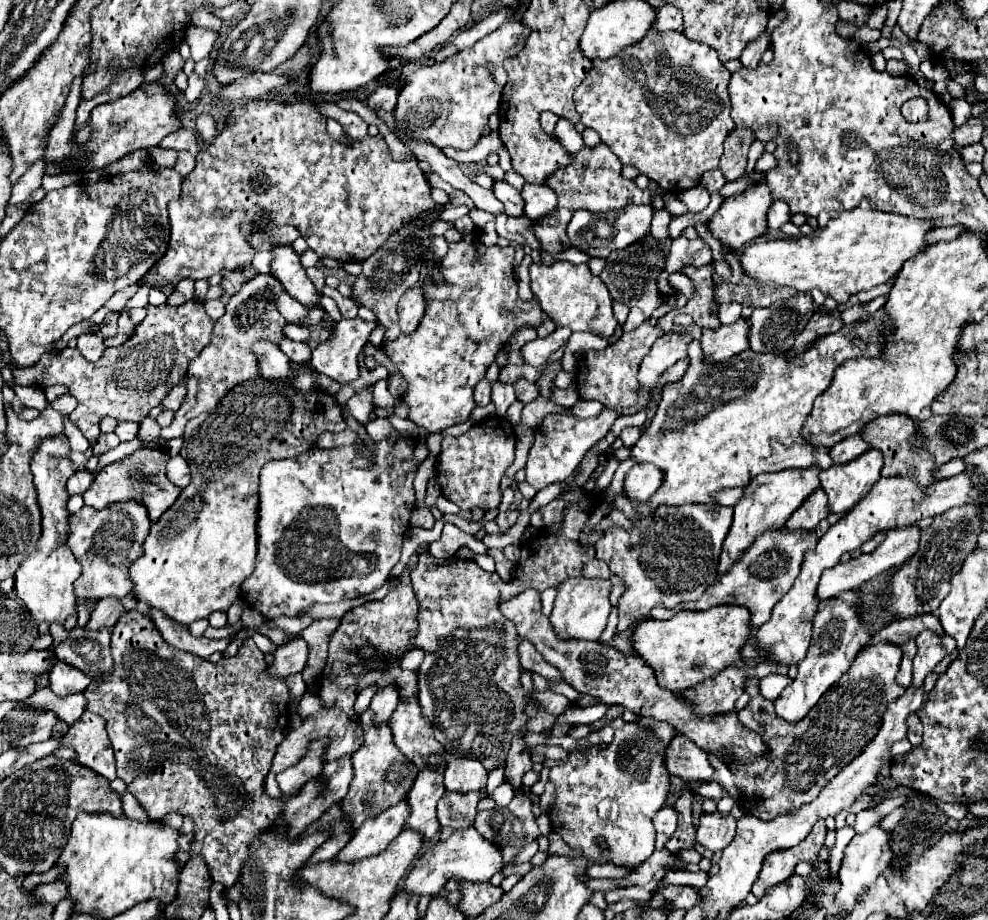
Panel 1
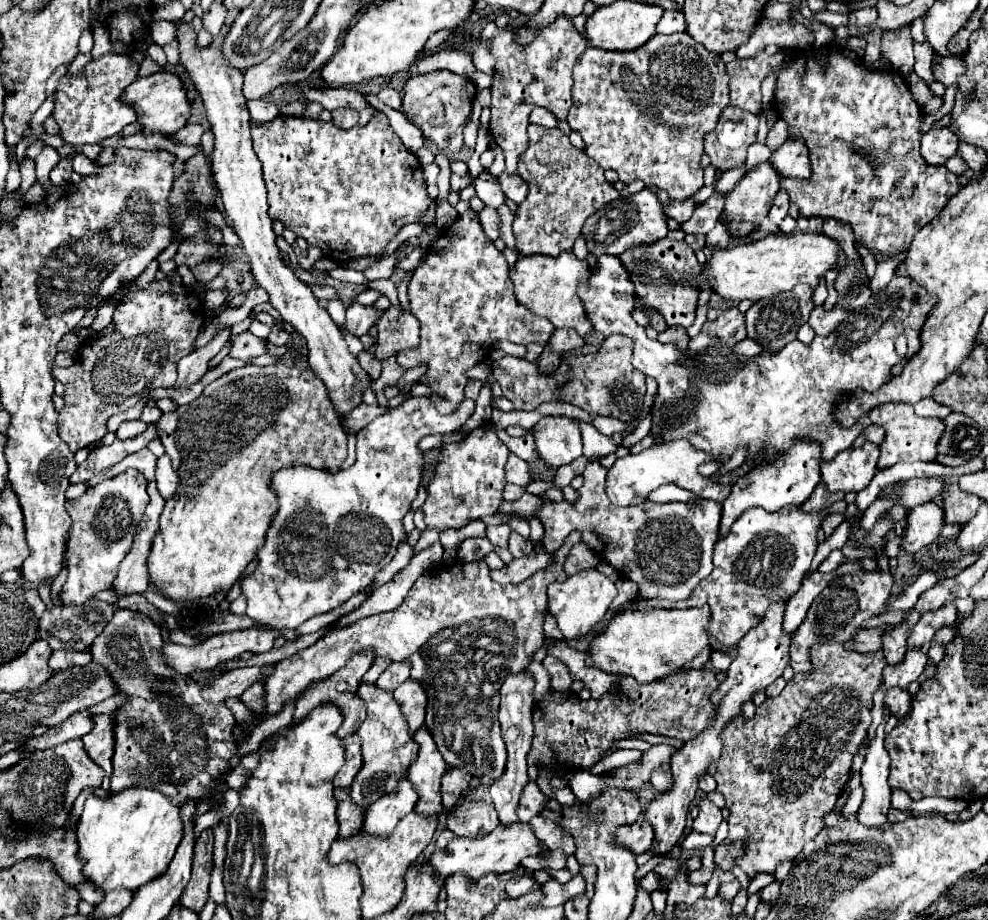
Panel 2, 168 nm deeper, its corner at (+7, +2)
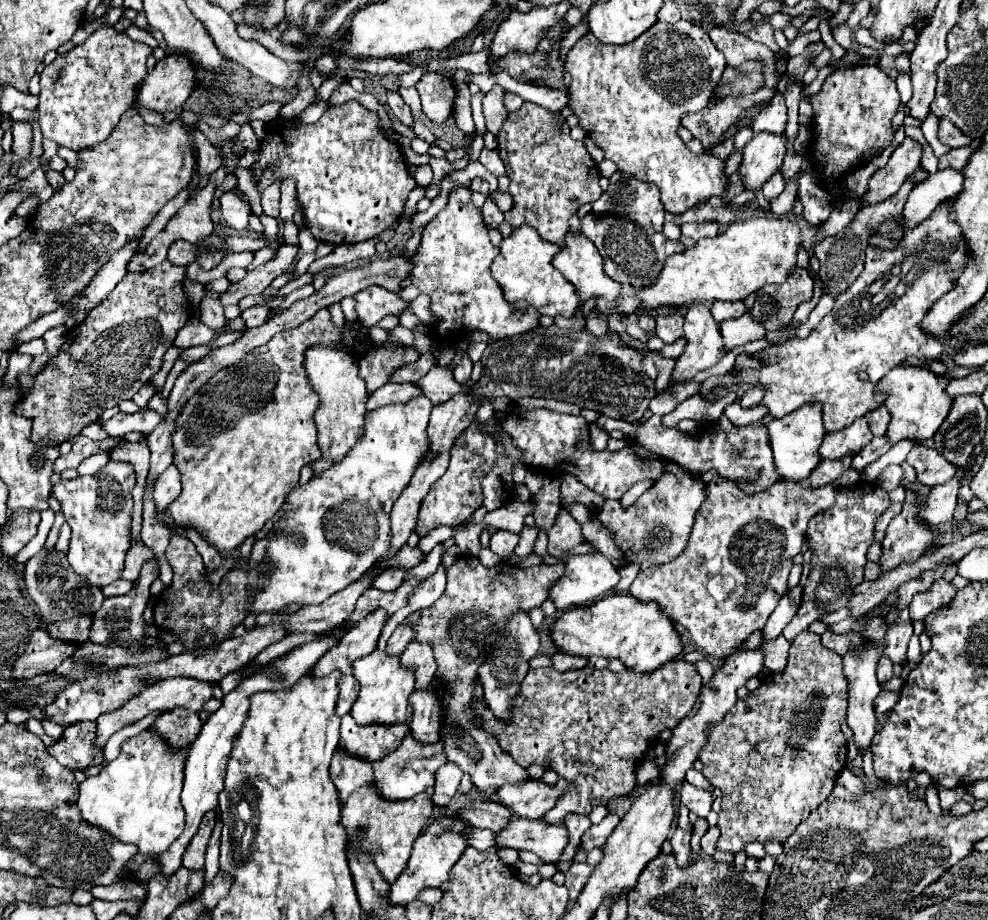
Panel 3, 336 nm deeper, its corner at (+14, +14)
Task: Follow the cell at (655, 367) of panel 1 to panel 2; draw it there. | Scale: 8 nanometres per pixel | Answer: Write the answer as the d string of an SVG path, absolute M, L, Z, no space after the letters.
M677 325L677 327L667 327L665 331L661 331L657 340L662 343L674 343L679 349L687 349L690 337L687 335L687 329Z

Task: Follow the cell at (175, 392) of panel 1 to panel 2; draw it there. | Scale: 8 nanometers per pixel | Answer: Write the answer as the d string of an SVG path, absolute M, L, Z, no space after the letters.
M229 329L219 331L205 347L193 351L191 355L183 357L179 361L179 377L177 377L177 385L175 387L191 387L193 383L197 383L207 371L209 371L209 361L221 351L221 347L227 343L229 339Z

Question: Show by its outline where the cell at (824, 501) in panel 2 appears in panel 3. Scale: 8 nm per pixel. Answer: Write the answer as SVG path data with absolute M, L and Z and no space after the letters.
M842 457L840 461L822 461L806 481L802 481L806 487L820 487L832 483L836 477L840 477L846 469L850 469L852 457Z

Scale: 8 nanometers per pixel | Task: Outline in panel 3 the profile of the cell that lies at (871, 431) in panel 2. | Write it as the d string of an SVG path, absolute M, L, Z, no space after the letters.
M880 405L880 407L878 407L878 409L874 409L872 413L868 413L868 415L866 415L866 419L868 419L870 431L872 431L874 435L884 435L884 433L886 433L886 429L888 429L890 413L888 413L888 409L886 409L884 405Z

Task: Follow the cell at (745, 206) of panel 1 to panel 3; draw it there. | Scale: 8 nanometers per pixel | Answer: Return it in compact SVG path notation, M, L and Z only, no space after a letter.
M756 133L744 147L744 159L740 165L740 175L746 183L746 189L756 189L776 173L786 155L786 135L774 133Z

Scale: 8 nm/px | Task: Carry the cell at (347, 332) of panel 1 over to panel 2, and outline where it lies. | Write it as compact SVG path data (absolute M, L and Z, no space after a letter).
M351 303L347 307L347 321L345 321L345 329L355 335L355 337L361 337L365 333L369 333L371 325L379 319L379 313L375 311L373 305L365 307L365 305L359 305L359 303Z

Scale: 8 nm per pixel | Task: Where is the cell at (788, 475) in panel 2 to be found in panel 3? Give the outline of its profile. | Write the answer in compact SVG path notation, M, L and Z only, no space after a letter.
M802 405L796 409L796 413L790 413L780 419L772 419L768 423L768 433L770 433L770 443L774 449L774 463L776 471L782 479L788 481L800 481L810 475L810 471L822 461L818 449L824 439L824 425L820 417L820 405Z

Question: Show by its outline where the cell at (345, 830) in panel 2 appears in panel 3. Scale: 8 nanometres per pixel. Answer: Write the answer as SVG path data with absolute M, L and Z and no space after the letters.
M336 749L336 755L330 763L330 777L338 789L340 799L346 801L346 797L354 789L370 785L374 781L372 763L364 761L360 757L354 757L354 755L346 753L344 749Z

